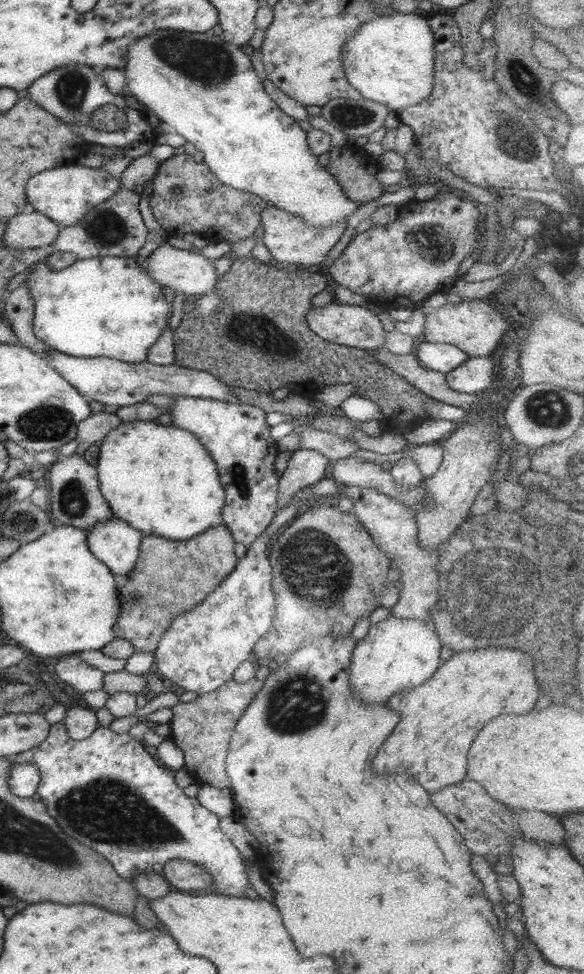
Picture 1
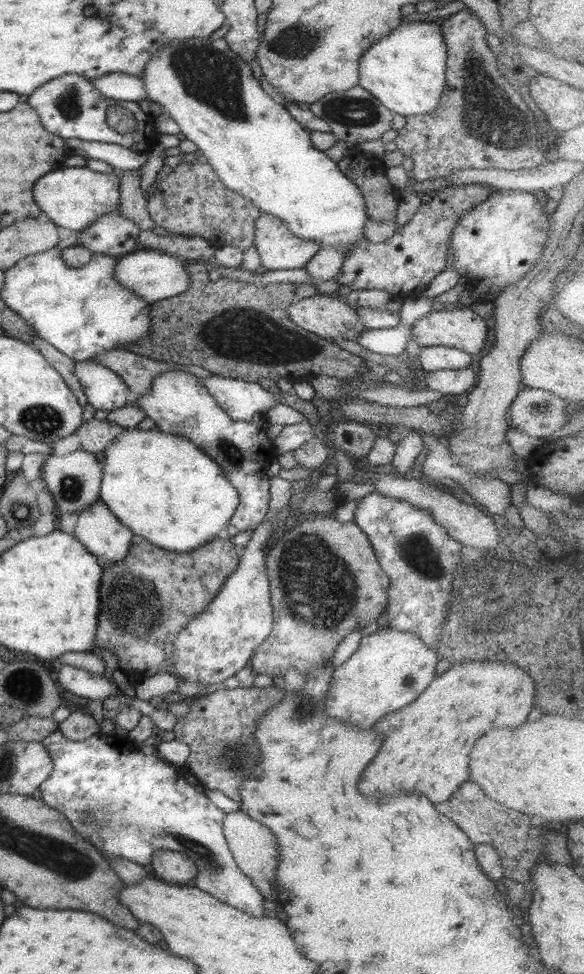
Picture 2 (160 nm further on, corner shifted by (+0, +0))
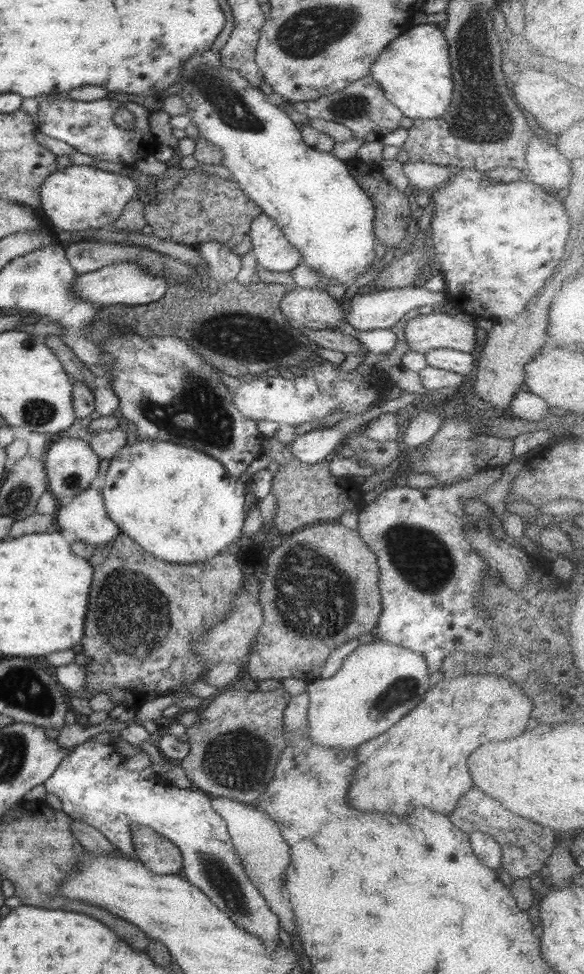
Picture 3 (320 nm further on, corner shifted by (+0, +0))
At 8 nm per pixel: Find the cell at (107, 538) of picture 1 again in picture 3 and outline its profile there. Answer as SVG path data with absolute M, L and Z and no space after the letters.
M91 486L59 504L54 518L54 528L70 545L80 540L92 547L104 545L119 532L104 509L102 492Z

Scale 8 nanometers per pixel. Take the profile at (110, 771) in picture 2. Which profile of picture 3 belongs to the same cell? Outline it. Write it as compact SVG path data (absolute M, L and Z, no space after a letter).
M87 740L83 744L63 750L66 755L62 756L51 776L42 782L46 792L57 796L61 812L71 820L81 821L99 831L114 846L118 854L131 859L135 858L128 827L131 823L152 828L153 831L162 834L180 850L185 880L189 884L203 892L221 912L225 913L225 916L229 917L229 920L233 921L233 924L237 925L237 928L256 936L261 940L261 945L265 945L267 949L279 943L278 918L267 908L265 899L244 873L227 834L225 821L211 807L208 795L185 785L169 767L161 774L153 772L150 767L145 767L141 771L123 769L127 758L117 753L113 744L99 744Z

